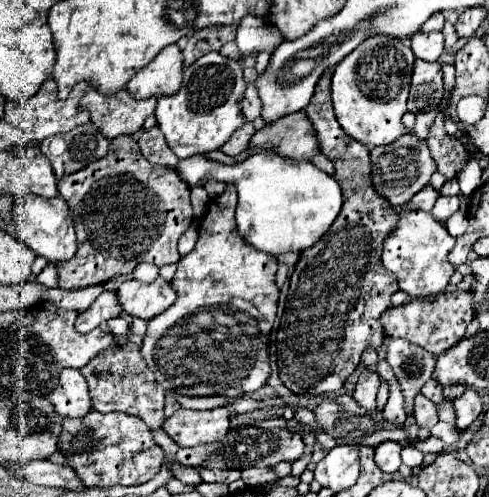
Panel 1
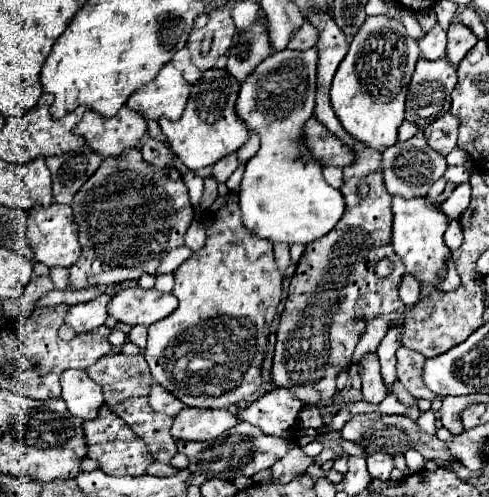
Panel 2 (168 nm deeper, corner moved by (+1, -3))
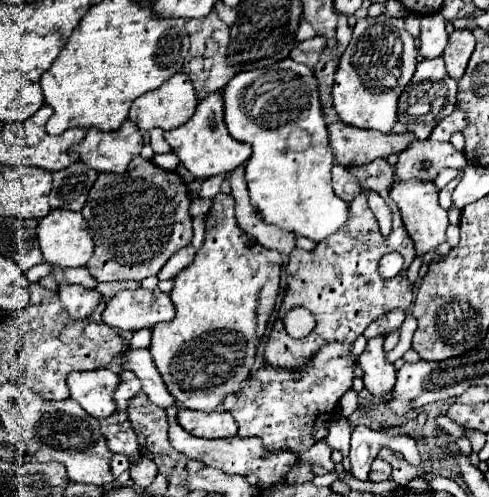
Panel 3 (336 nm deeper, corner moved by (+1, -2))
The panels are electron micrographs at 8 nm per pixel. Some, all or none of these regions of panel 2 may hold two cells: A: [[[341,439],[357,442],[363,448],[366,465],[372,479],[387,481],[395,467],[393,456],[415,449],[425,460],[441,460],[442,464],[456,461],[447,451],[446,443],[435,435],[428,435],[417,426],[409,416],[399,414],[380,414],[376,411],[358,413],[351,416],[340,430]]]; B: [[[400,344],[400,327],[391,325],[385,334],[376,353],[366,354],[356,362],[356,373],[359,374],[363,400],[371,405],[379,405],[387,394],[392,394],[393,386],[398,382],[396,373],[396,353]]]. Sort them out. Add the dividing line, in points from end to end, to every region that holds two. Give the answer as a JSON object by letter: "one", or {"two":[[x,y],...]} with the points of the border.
{"A":{"two":[[393,455],[381,450],[370,453],[366,457]]},"B":{"two":[[376,352],[380,375],[387,393]]}}

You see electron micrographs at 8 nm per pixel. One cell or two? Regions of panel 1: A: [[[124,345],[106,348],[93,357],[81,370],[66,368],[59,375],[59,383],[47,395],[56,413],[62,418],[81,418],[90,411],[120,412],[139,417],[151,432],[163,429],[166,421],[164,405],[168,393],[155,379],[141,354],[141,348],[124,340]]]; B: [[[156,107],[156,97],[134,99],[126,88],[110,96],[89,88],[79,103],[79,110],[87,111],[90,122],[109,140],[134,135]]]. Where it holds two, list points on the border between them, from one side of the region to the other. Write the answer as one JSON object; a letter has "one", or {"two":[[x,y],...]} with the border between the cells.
{"A":{"two":[[81,370],[80,372],[87,382],[93,409]]},"B":"one"}

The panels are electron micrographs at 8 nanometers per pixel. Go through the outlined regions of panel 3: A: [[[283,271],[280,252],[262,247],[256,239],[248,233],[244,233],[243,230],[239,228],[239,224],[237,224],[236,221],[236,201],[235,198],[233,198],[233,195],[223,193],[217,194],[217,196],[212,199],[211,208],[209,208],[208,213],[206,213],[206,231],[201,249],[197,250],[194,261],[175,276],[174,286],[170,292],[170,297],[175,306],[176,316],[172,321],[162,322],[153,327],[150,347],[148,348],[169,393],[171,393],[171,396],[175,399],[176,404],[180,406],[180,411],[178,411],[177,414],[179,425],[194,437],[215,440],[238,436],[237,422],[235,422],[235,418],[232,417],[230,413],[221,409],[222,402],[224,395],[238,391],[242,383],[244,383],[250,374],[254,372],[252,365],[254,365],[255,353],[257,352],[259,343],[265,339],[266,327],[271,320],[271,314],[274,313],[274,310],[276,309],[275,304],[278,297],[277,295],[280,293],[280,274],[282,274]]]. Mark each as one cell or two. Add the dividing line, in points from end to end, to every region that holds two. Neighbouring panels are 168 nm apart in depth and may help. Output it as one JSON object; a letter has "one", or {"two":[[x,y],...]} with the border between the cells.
{"A":{"two":[[180,408],[184,407],[201,411],[220,409]]}}

